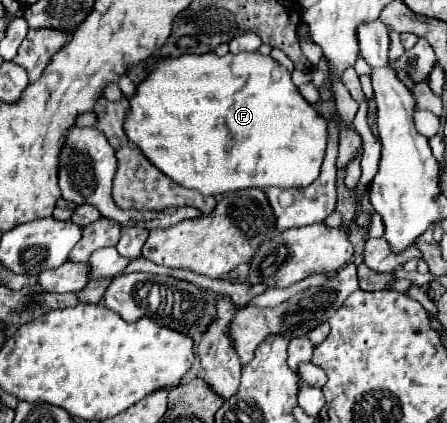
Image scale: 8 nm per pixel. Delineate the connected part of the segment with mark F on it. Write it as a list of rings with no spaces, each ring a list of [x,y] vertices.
[[[208,52],[208,54],[182,54],[178,58],[160,60],[148,72],[148,76],[136,86],[136,94],[130,98],[130,112],[126,114],[124,132],[138,146],[138,150],[176,184],[198,190],[200,194],[224,194],[224,192],[234,192],[234,190],[242,190],[242,188],[252,188],[252,186],[256,186],[256,188],[268,188],[268,186],[294,188],[294,186],[298,186],[300,188],[300,186],[312,184],[320,174],[320,166],[322,166],[322,158],[324,158],[324,150],[326,150],[326,138],[328,138],[326,126],[328,126],[328,122],[320,114],[316,114],[314,106],[308,104],[300,96],[298,88],[292,84],[290,72],[284,66],[280,66],[278,62],[274,62],[270,56],[262,56],[258,52],[216,56],[214,52]]]

